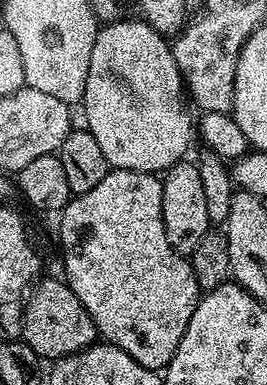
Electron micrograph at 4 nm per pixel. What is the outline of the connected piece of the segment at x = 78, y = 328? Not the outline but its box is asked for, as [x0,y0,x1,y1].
[22,279,96,362]

